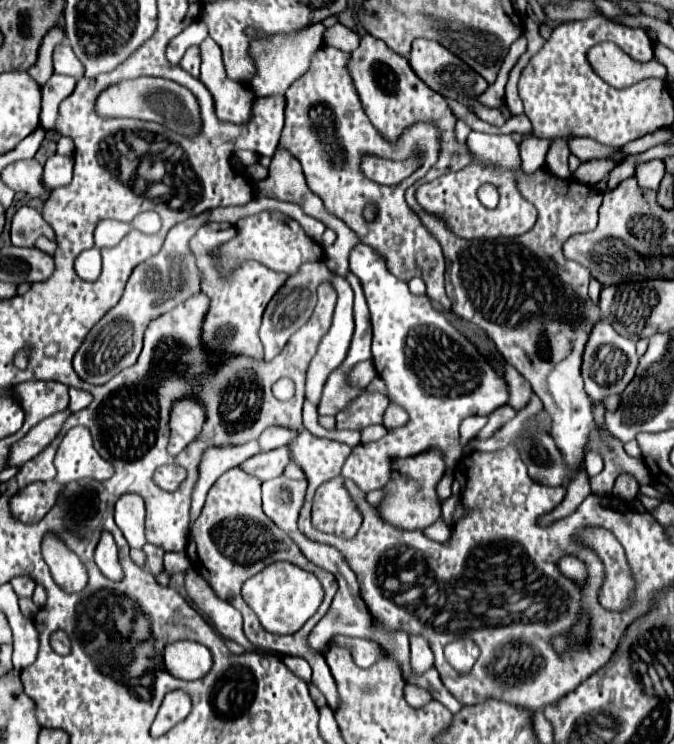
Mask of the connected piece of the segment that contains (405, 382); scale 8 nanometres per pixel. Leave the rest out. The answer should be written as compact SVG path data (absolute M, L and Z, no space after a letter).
M357 244L349 256L349 270L361 280L365 298L369 304L372 326L371 351L377 374L385 382L385 392L389 396L389 402L401 406L409 414L409 420L399 428L389 428L381 440L367 442L367 444L361 442L353 446L349 458L345 460L343 476L351 478L363 492L377 490L383 484L387 484L391 456L415 456L427 450L439 450L443 454L445 468L455 468L457 460L463 454L463 450L459 450L461 420L475 414L487 416L495 408L507 404L505 380L493 370L493 366L477 350L477 346L467 342L467 338L447 320L447 316L443 312L437 312L431 306L431 300L427 296L411 294L407 288L407 282L397 280L387 270L387 264L385 260L381 260L381 254L377 254L373 248L365 244Z

